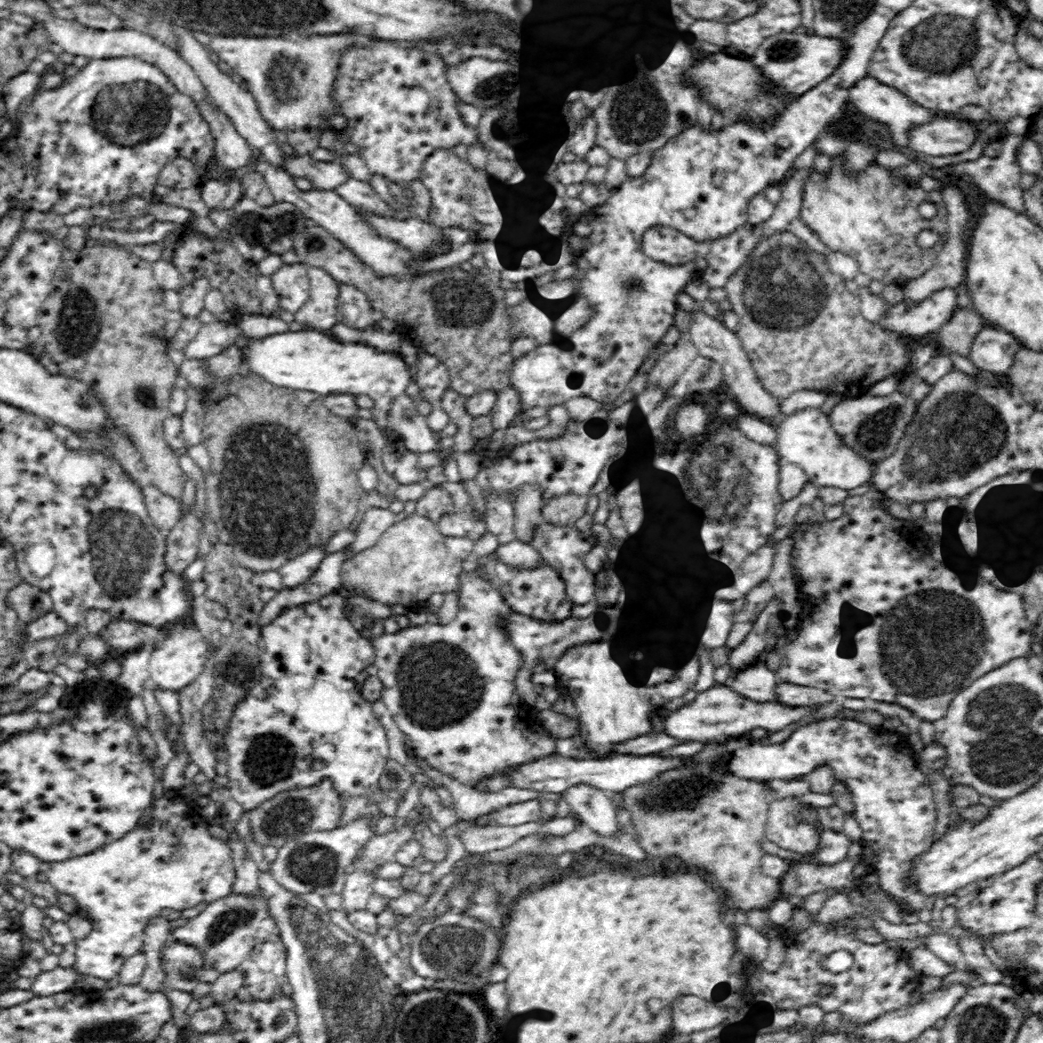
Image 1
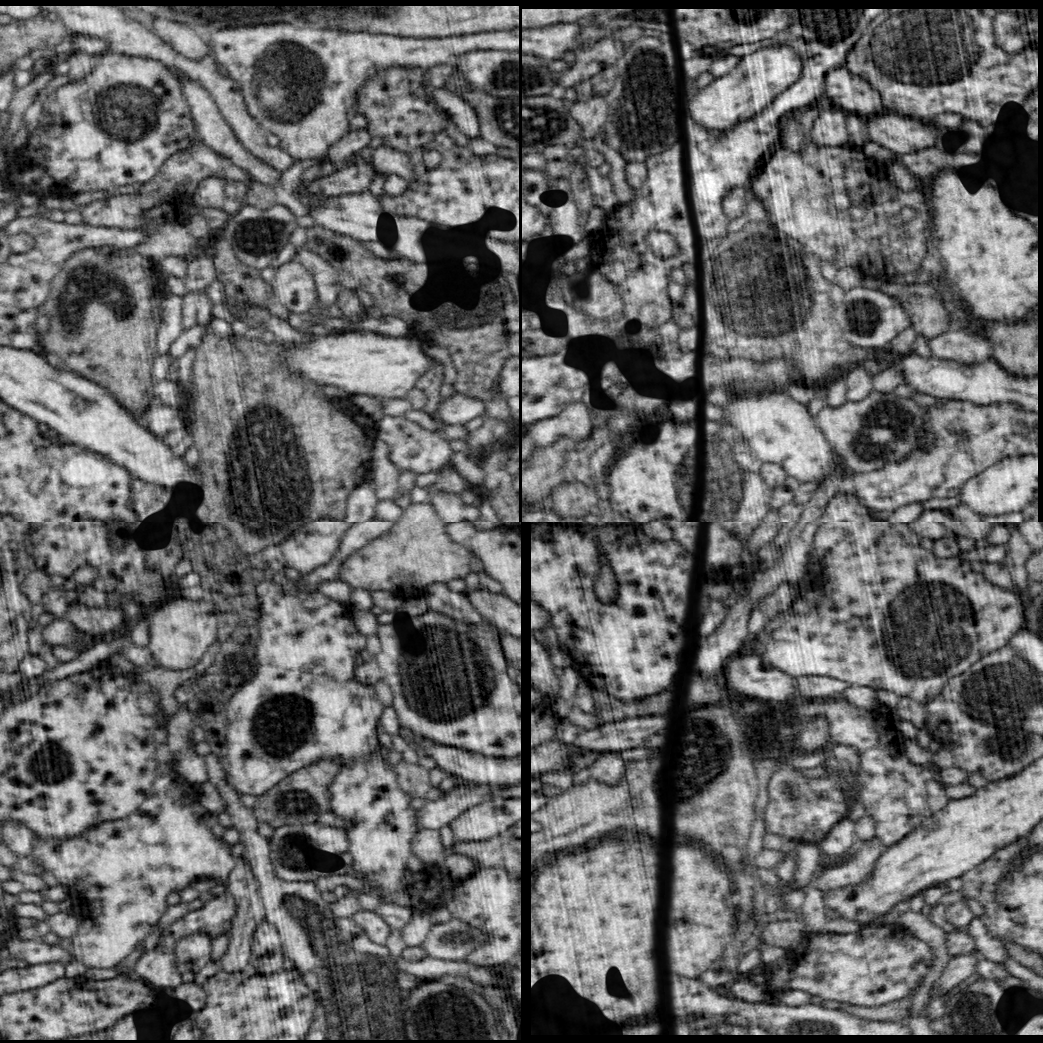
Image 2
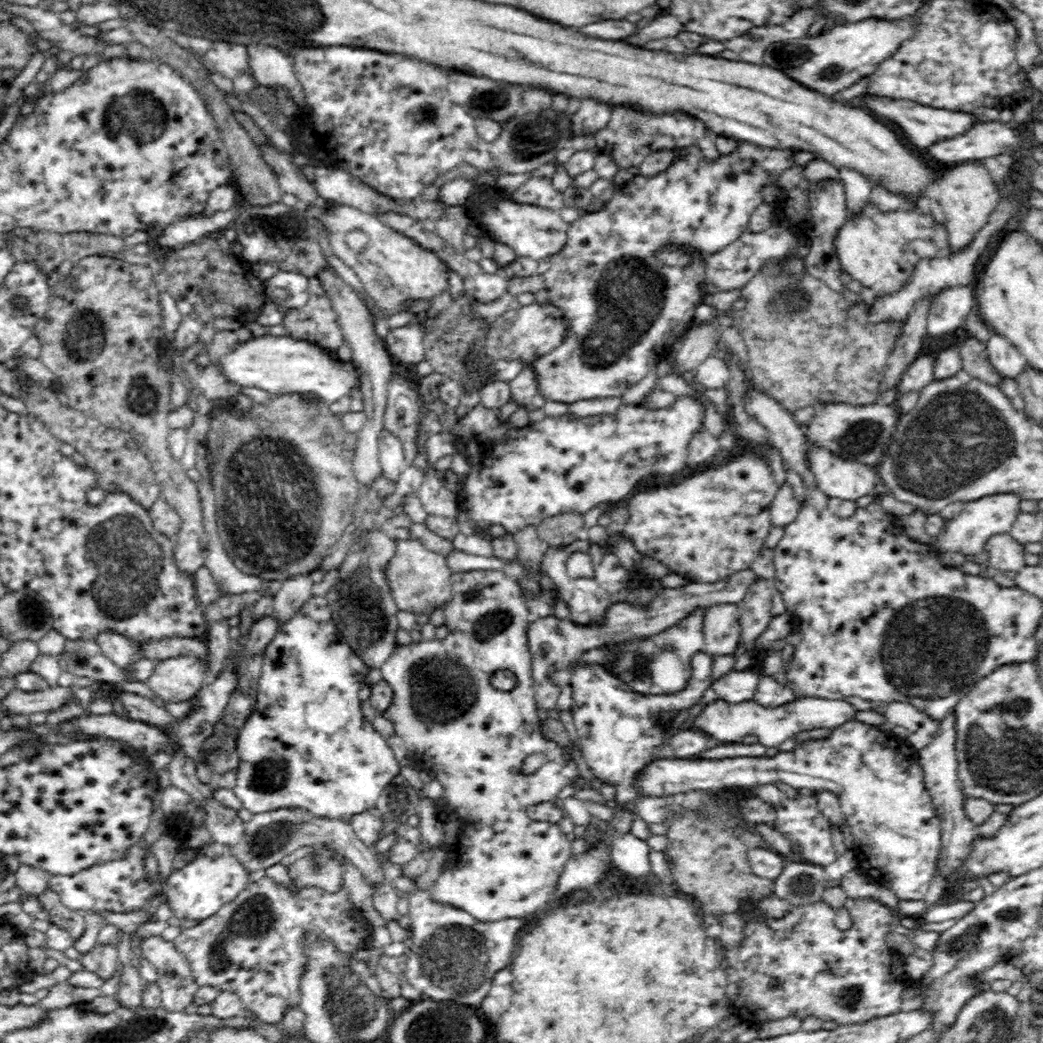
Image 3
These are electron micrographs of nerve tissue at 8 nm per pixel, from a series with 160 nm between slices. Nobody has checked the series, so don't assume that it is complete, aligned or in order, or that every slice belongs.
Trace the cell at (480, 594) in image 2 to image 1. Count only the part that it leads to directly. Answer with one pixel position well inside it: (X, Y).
(541, 644)

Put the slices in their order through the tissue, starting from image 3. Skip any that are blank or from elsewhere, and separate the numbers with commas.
3, 1, 2

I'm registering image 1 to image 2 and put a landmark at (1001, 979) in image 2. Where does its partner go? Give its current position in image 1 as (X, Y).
(999, 988)

